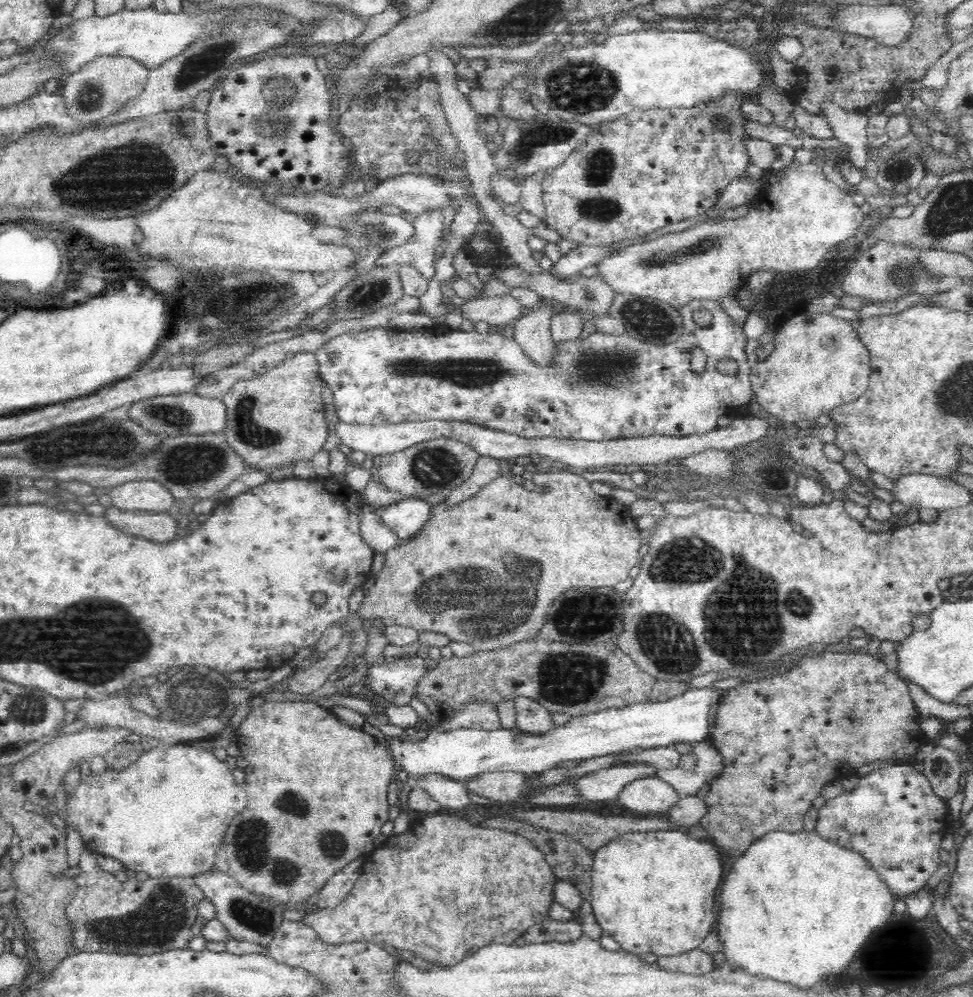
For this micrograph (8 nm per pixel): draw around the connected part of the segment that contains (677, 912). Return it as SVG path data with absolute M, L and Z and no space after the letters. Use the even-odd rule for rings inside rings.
M680 831L629 832L618 836L618 838L613 838L595 852L591 870L591 907L603 932L611 934L618 940L621 948L630 951L632 954L640 955L652 952L660 957L678 954L696 949L700 946L702 938L712 932L712 928L716 924L716 910L714 910L714 906L716 906L716 892L718 892L720 884L722 884L722 878L724 878L724 854L721 848L710 841L709 838L692 838L692 836Z

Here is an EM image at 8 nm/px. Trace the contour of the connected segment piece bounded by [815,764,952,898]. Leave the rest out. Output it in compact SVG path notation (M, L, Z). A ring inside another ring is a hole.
M893 764L860 777L851 792L827 801L820 808L820 820L815 831L825 839L860 851L872 866L879 870L881 877L890 885L893 892L902 898L925 888L928 879L938 868L941 863L938 854L941 850L940 841L949 824L952 823L948 817L947 807L938 801L936 795L932 795L932 789L924 775L912 765Z

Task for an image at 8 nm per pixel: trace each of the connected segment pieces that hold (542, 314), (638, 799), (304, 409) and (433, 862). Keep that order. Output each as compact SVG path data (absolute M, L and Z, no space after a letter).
M542 293L539 295L539 300L526 308L519 319L514 320L513 336L528 357L540 366L546 366L552 359L555 348L551 320L562 306L554 298L546 297Z
M656 776L636 778L628 782L617 796L616 807L622 811L640 813L669 811L678 801L680 795L670 784Z
M295 353L291 359L284 359L274 370L252 380L236 381L230 392L222 398L226 409L224 442L240 456L249 469L272 470L288 465L291 461L311 460L316 452L322 451L329 431L324 417L324 403L321 401L322 384L319 364L315 353Z
M439 813L428 815L426 818L414 823L408 827L405 833L399 836L390 836L388 844L379 846L379 849L374 850L372 854L368 853L364 860L362 874L352 892L343 902L340 902L340 905L336 905L334 908L319 909L313 913L307 912L301 921L313 926L318 931L320 938L324 939L324 942L342 944L344 942L370 941L377 945L381 942L394 943L397 948L420 953L426 961L436 966L444 967L458 964L464 958L464 954L470 948L474 948L474 946L482 947L500 943L510 945L515 939L522 938L530 926L534 926L536 922L546 920L546 910L554 902L552 888L554 888L554 884L558 881L552 875L550 867L544 862L544 855L532 847L532 844L528 843L524 837L507 834L500 830L478 828L461 817L448 817L448 815Z

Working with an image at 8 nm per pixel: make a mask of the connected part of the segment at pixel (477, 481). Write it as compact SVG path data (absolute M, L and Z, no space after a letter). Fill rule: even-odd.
M481 456L474 467L472 476L468 478L467 482L460 488L451 490L440 501L446 502L448 509L452 508L460 504L463 500L474 496L486 483L500 476L499 473L501 471L502 469L498 467L498 459Z

